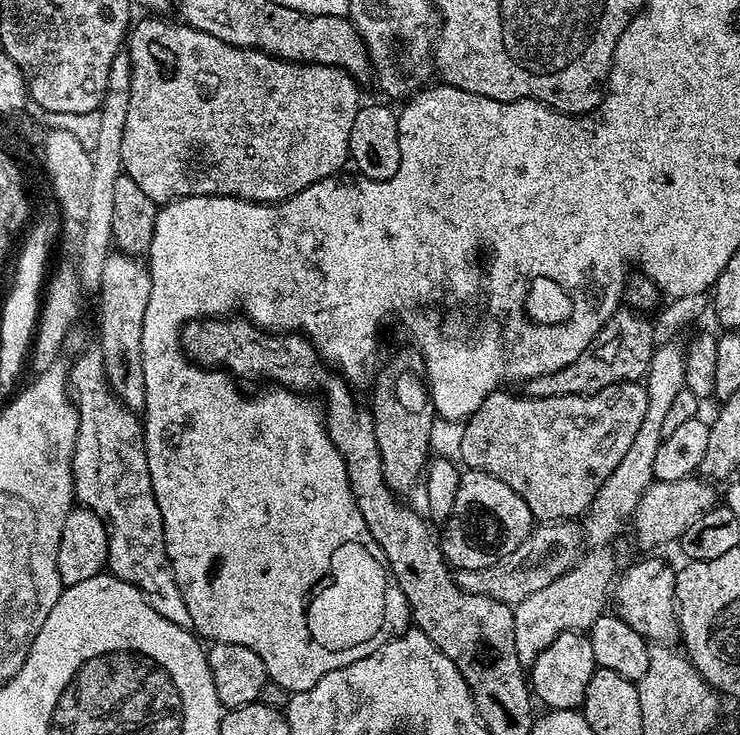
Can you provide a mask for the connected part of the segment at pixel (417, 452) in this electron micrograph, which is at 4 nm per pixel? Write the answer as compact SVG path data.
M409 346L394 353L388 365L382 368L375 373L376 385L372 388L370 403L374 438L378 438L382 458L382 474L392 492L403 494L415 488L417 491L430 459L428 447L432 444L432 427L438 424L432 393L426 383L424 356Z

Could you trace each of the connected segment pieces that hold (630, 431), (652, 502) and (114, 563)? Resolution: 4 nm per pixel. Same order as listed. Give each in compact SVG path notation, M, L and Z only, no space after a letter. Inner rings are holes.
M624 380L621 384L611 384L602 390L583 396L551 396L550 398L538 398L537 396L525 396L512 392L504 392L505 390L497 390L490 393L482 402L482 406L478 406L478 410L468 417L463 425L464 433L460 436L460 456L464 459L463 467L474 472L485 472L494 478L498 478L502 482L506 482L506 486L510 486L510 490L514 490L514 494L518 494L518 498L522 498L522 502L526 502L526 506L530 506L530 514L533 521L536 522L568 522L577 516L583 517L587 513L588 506L592 499L598 494L598 490L606 482L606 478L610 478L610 474L614 470L614 466L618 466L618 462L622 462L626 450L630 450L631 443L634 442L634 434L638 434L638 426L642 426L642 418L646 416L646 394L647 387L643 383L634 380Z
M690 475L678 482L662 482L661 480L649 484L636 503L634 521L636 520L636 540L644 548L656 548L659 544L679 541L680 535L706 510L710 510L716 503L716 492L707 479Z
M99 347L88 348L76 361L70 364L70 392L74 397L78 414L78 434L72 459L72 490L79 507L88 508L102 518L108 535L107 571L120 580L130 582L162 614L170 618L174 626L192 628L190 610L186 610L186 598L178 590L170 558L166 554L166 538L162 526L162 510L154 498L154 486L150 482L148 455L144 449L144 426L141 417L126 407L112 392L106 378Z

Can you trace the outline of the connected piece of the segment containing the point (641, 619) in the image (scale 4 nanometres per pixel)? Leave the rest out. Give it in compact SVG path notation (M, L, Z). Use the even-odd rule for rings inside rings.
M640 560L632 564L628 569L619 573L614 584L614 604L616 600L615 615L624 619L638 634L642 634L645 640L656 646L672 646L680 640L680 622L676 606L676 572L668 564L660 560Z

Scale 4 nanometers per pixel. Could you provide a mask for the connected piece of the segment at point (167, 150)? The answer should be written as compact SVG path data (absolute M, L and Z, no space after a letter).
M168 18L152 19L156 20L140 20L137 24L135 21L135 23L131 25L126 37L126 51L132 63L132 77L130 78L130 102L126 110L126 130L122 134L122 158L120 159L123 175L134 178L134 183L141 188L142 194L146 194L146 198L150 198L158 206L169 204L171 200L180 200L184 196L233 196L236 200L252 200L255 204L278 204L281 200L289 200L294 194L306 190L306 186L310 186L322 178L337 175L337 173L343 169L340 167L342 167L344 163L346 165L349 163L348 147L350 146L350 129L354 126L354 114L358 114L358 110L362 106L362 99L360 100L361 85L357 83L351 74L343 72L340 68L326 66L325 64L294 64L291 60L280 60L277 56L271 56L270 54L259 52L253 48L230 46L226 42L222 42L202 30L191 28L189 24L183 22L171 24L170 21L164 20Z

